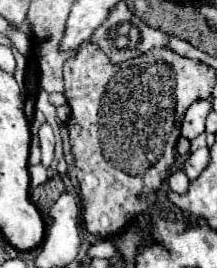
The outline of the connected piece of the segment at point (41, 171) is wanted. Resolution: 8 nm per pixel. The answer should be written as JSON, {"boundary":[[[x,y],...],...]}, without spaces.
{"boundary":[[[37,164],[37,166],[29,166],[29,176],[31,176],[31,188],[37,188],[39,184],[43,184],[43,182],[49,180],[47,170],[45,170],[41,164]]]}

